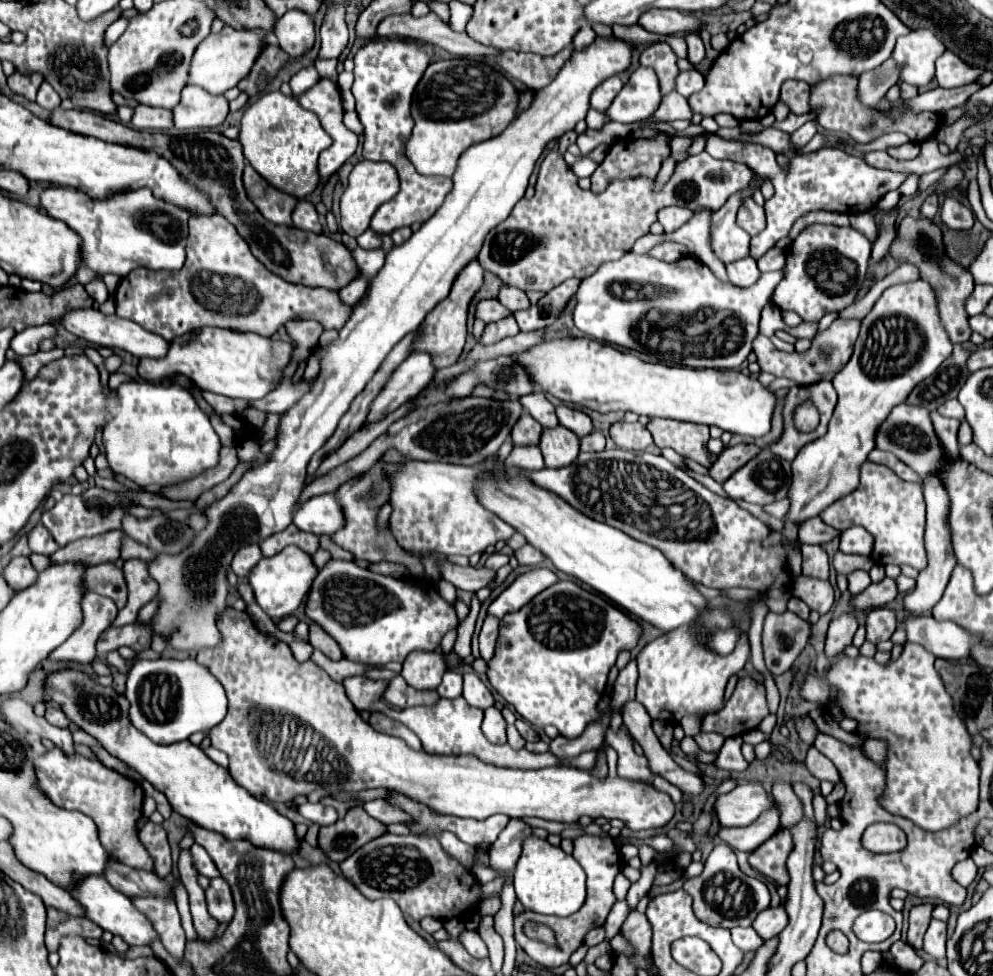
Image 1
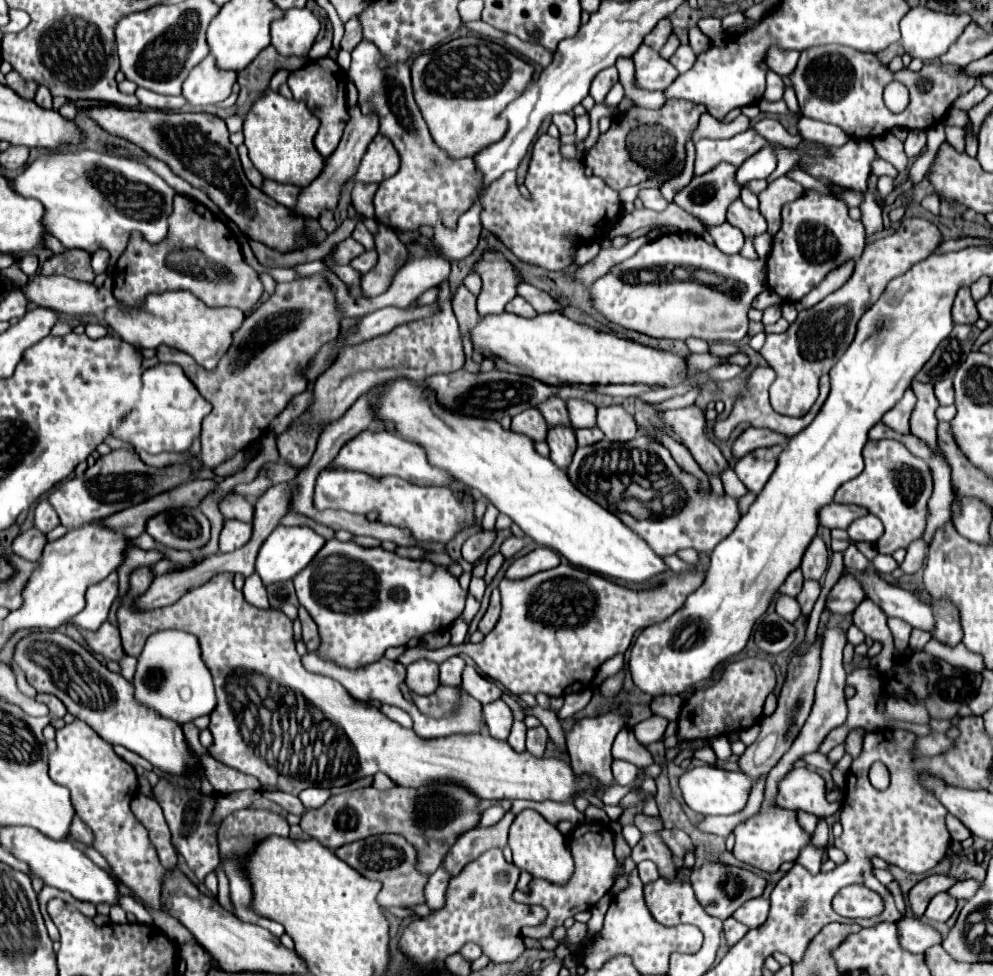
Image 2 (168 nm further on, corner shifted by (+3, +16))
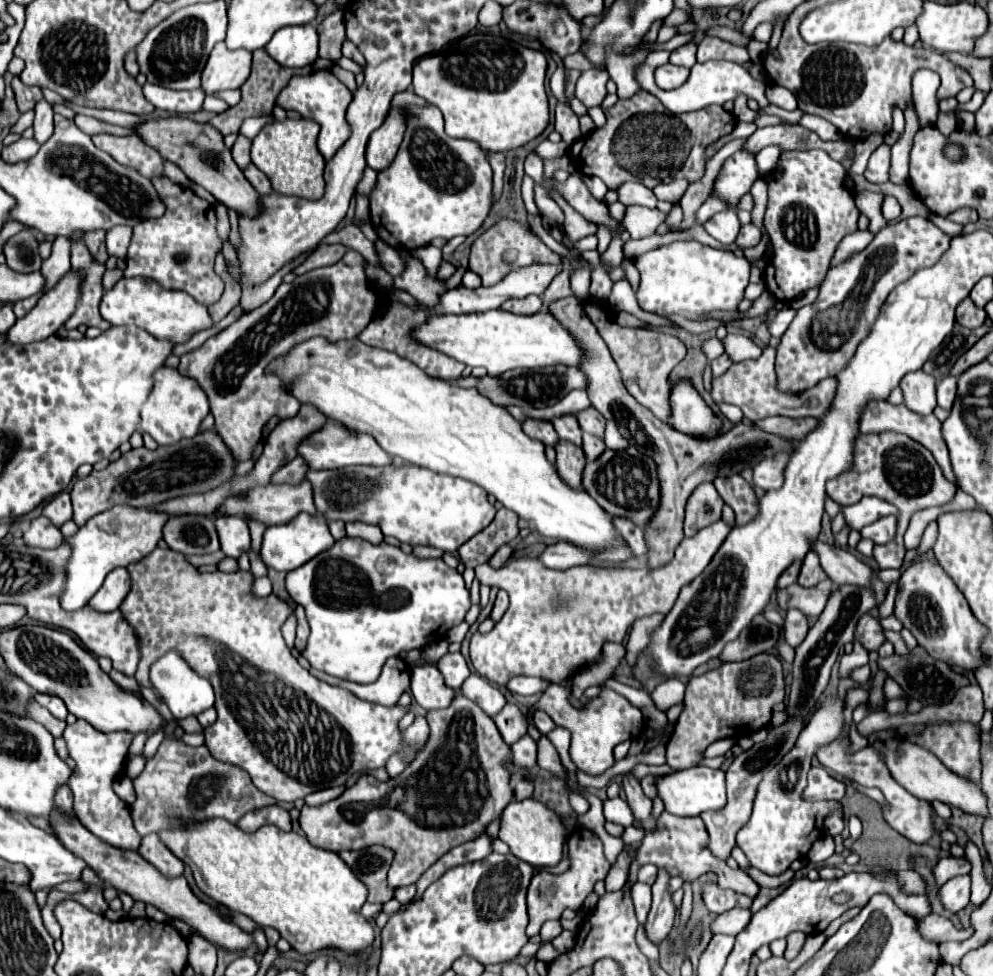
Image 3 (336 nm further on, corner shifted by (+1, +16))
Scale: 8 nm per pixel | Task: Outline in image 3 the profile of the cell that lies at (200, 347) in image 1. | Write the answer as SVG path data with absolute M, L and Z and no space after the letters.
M120 278L110 290L104 292L100 314L104 320L108 320L114 326L122 324L136 324L138 328L144 328L156 338L170 338L176 344L182 344L192 338L192 334L210 328L212 318L208 314L208 308L198 304L194 298L186 296L186 292L170 292L162 288L156 280L146 278Z

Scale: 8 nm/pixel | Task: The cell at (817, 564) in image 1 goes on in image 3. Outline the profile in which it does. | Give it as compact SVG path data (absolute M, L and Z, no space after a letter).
M808 552L806 558L802 560L802 570L800 570L800 576L798 576L798 584L804 586L804 588L816 588L822 580L828 580L828 576L824 574L816 552Z

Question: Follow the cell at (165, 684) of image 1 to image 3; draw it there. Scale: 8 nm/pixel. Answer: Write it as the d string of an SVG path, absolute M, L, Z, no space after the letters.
M168 652L150 668L150 680L152 680L154 688L160 692L160 696L164 698L164 702L170 708L170 712L174 714L174 718L178 718L178 720L184 716L190 716L190 714L198 716L206 708L214 706L212 684L206 678L198 676L194 670L190 670L190 666L176 652Z

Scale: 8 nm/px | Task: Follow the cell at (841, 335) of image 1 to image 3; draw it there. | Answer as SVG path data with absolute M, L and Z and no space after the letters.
M916 216L884 226L862 252L854 252L838 266L832 266L816 302L800 308L782 336L776 354L778 388L784 392L804 392L846 368L846 360L850 360L858 344L868 336L888 294L916 270L934 266L948 250L948 244L948 234L928 218Z

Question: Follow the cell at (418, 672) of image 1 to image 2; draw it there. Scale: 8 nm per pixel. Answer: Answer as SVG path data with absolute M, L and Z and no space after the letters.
M416 660L406 666L406 686L416 694L432 694L438 688L438 664L432 660Z

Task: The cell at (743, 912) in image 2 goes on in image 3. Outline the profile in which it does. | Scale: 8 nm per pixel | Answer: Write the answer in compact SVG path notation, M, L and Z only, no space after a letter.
M734 908L730 912L718 914L710 922L710 932L712 934L732 934L732 936L736 936L738 932L742 932L742 928L746 928L746 924L750 922L750 918L752 918L750 910Z

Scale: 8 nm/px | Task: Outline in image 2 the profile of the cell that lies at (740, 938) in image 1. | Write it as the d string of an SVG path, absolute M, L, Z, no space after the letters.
M734 918L724 920L724 936L726 936L726 940L728 940L732 946L734 946L746 932L748 932L748 926L736 922Z

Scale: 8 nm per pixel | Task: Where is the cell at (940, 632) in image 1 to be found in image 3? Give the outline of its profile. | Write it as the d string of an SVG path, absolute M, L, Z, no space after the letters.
M814 540L810 544L810 550L818 552L818 558L822 562L822 568L826 576L836 584L856 584L856 586L872 586L876 592L876 602L882 604L886 596L886 586L878 580L878 576L872 572L868 564L858 560L854 554L850 554L844 548L830 546L826 542Z

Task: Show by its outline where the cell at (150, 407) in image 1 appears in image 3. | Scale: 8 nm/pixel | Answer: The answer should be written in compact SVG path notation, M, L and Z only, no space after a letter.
M165 365L152 374L152 388L146 404L140 408L140 424L137 432L148 433L158 444L176 444L182 438L194 438L202 420L210 412L206 392L188 376Z

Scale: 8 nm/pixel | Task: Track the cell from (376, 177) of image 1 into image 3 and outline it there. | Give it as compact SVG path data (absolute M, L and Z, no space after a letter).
M390 108L384 124L370 134L366 146L366 162L376 172L384 170L390 164L400 148L402 136L406 132L406 110L404 108Z

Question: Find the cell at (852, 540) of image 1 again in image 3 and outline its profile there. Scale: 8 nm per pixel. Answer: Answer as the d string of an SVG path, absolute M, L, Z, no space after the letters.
M886 516L886 518L876 520L874 524L868 524L860 532L862 532L862 538L870 538L874 544L886 544L886 542L894 540L896 526L898 526L896 516Z

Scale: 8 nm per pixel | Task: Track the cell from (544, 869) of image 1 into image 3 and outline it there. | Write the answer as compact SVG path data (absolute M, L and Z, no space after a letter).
M526 798L520 802L512 800L500 814L498 838L510 846L510 852L516 858L528 862L530 866L556 866L562 858L566 834L568 828L564 826L562 818L536 798Z

